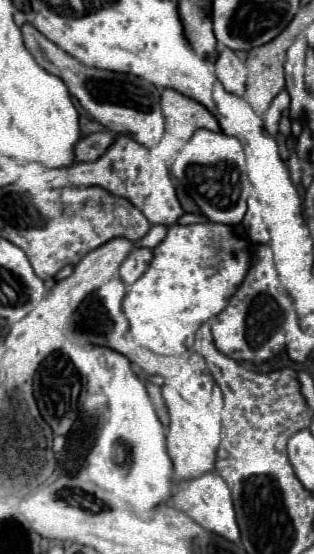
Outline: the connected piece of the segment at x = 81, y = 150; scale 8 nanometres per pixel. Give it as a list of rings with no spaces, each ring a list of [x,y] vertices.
[[[101,131],[101,133],[93,133],[83,137],[77,145],[75,145],[75,155],[77,161],[95,161],[99,159],[115,141],[115,135],[111,131]]]

